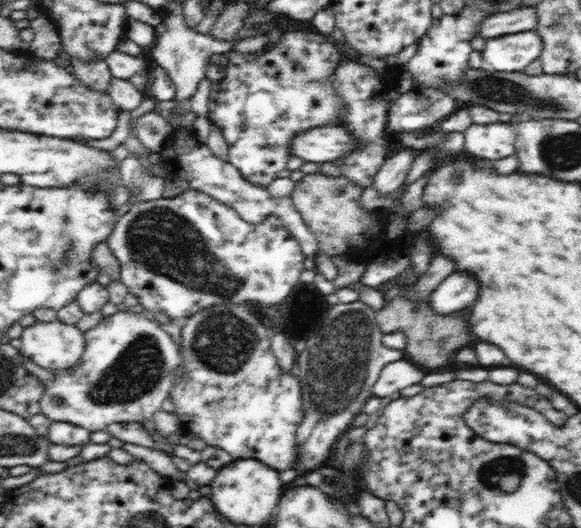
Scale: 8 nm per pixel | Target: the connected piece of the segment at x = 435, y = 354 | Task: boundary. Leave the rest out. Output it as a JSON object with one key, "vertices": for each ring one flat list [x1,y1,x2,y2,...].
{"vertices":[[396,296,386,306,375,311,375,314,378,327,383,334,402,331,406,335,406,347,402,352,406,353,407,359,421,368,446,365,454,351,458,351,464,345,474,341,474,335,468,329,466,311,454,311,450,315,436,315,432,311,430,303,426,303,426,301,418,303,406,296]]}

